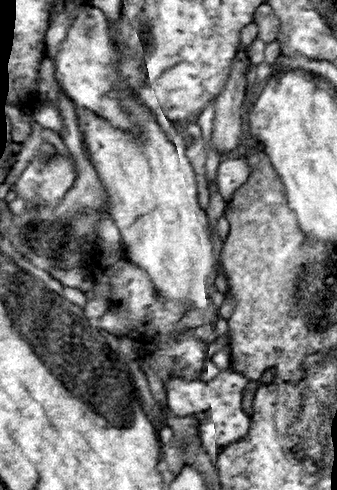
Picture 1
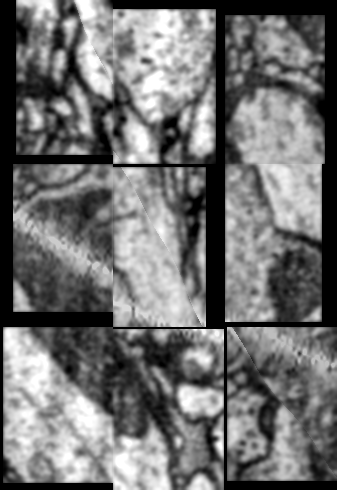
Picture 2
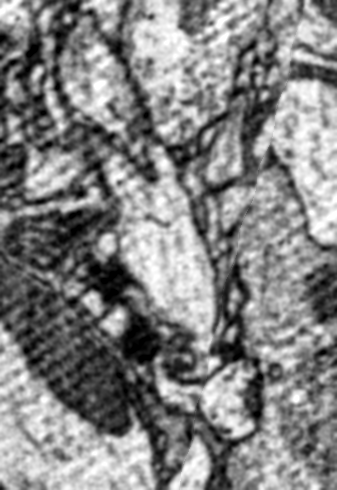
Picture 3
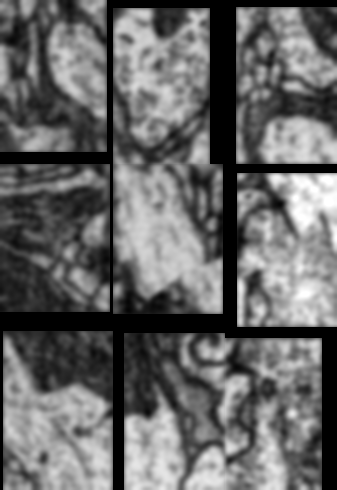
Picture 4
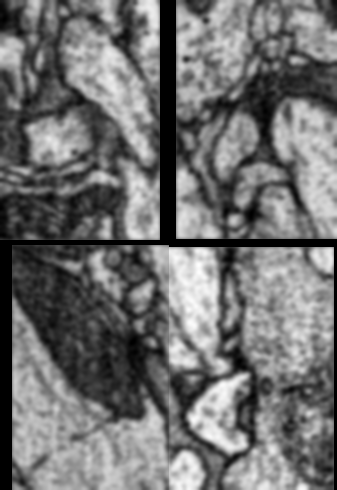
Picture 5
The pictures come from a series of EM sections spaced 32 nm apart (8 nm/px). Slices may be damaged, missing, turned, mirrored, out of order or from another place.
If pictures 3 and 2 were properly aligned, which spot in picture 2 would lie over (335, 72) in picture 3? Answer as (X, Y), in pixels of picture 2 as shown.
(304, 86)

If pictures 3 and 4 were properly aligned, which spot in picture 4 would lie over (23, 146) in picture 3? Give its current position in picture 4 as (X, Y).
(8, 129)

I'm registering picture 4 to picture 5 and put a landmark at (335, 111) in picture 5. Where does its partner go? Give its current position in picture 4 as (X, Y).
(326, 135)

